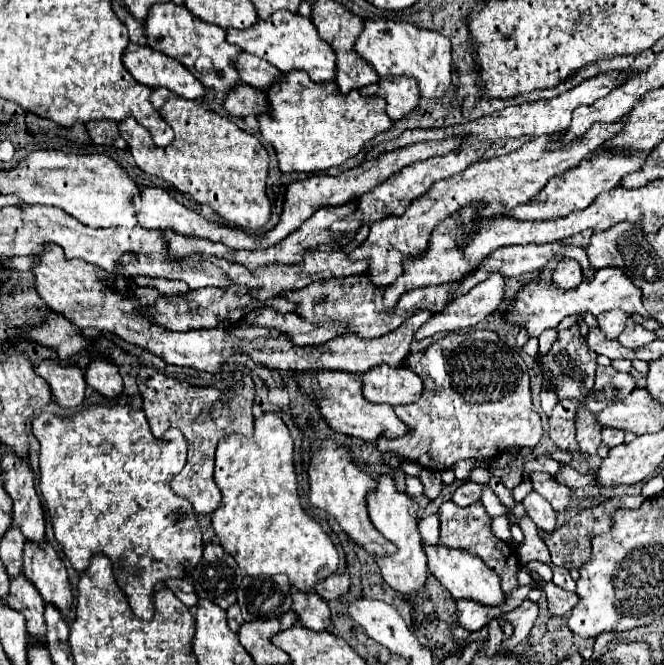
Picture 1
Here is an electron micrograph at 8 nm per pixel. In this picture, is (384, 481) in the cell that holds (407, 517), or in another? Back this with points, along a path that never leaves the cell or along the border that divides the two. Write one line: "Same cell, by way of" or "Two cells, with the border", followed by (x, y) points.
Same cell, by way of (397, 508)

